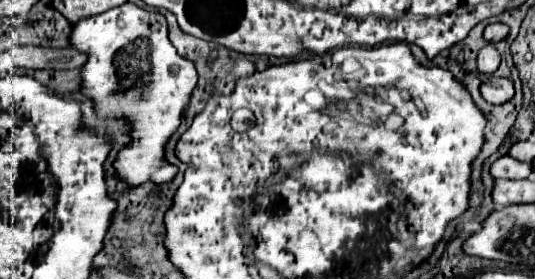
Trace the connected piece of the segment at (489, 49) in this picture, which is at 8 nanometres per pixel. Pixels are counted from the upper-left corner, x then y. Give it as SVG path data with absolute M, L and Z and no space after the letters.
M486 45L480 53L478 53L478 69L482 73L494 73L500 65L500 53L494 45Z

